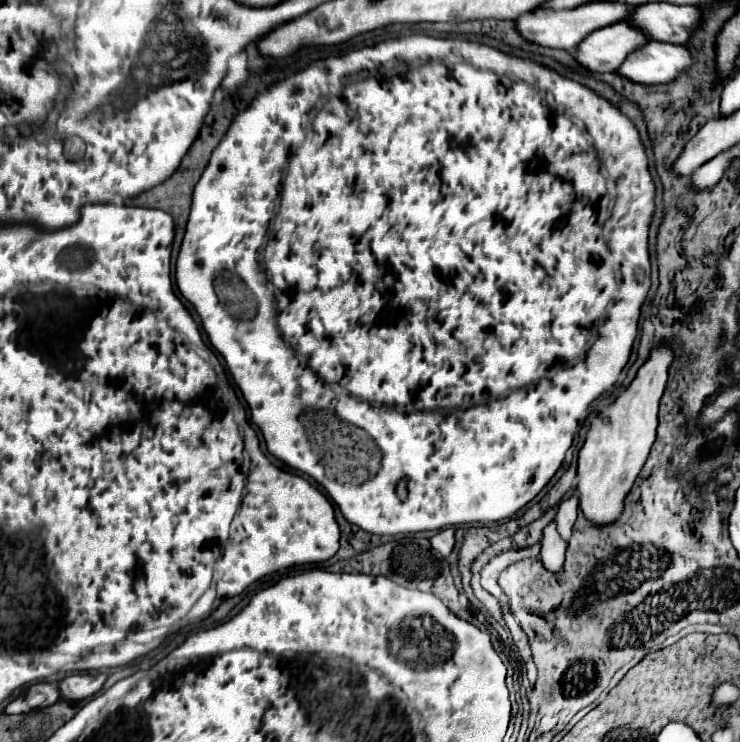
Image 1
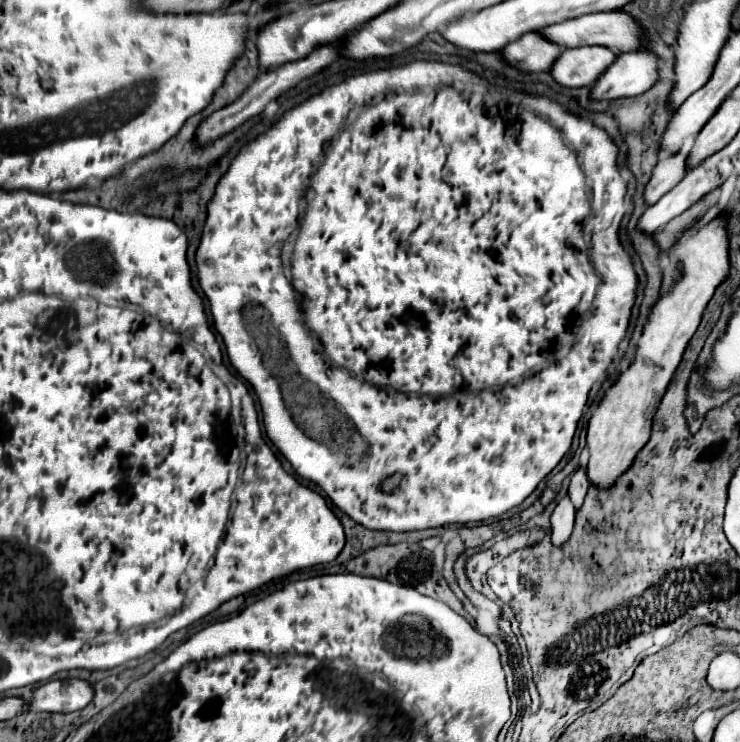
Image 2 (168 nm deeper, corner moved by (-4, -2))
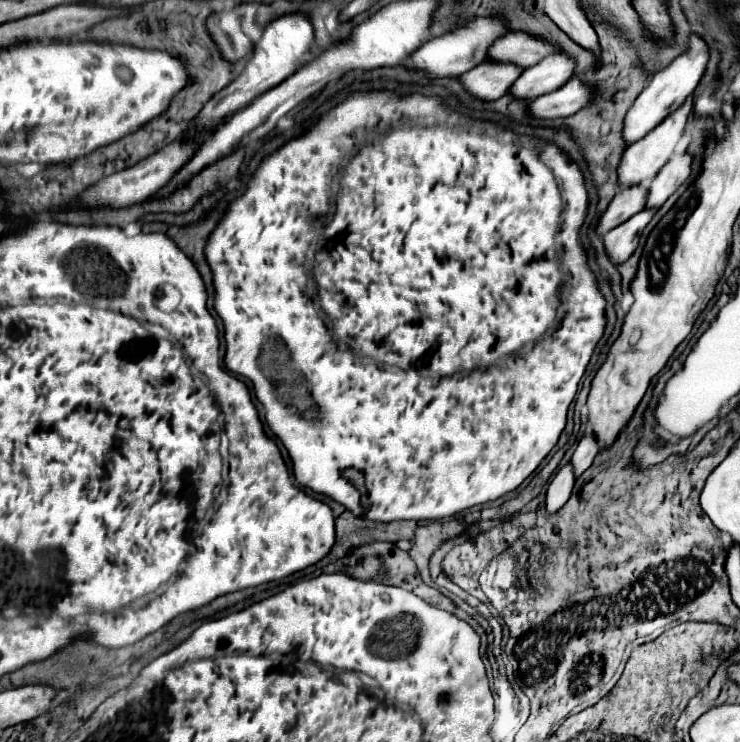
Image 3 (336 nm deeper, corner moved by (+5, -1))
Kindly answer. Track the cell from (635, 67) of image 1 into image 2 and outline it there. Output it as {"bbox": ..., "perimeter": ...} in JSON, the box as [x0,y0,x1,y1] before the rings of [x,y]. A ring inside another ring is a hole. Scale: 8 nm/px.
{"bbox":[590,49,658,101],"perimeter":[[[644,49],[622,53],[590,87],[590,99],[612,101],[640,95],[656,83],[656,73],[658,61],[652,53]]]}

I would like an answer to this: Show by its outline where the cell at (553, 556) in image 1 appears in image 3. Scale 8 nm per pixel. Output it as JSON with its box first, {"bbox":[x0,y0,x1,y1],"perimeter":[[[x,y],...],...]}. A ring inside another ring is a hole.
{"bbox":[545,464,575,514],"perimeter":[[[565,464],[555,474],[555,478],[551,480],[551,484],[547,488],[547,496],[545,496],[545,510],[547,510],[547,514],[555,514],[555,512],[559,512],[563,508],[563,504],[571,496],[573,484],[575,484],[575,478],[573,478],[573,472],[571,472],[571,464]]]}

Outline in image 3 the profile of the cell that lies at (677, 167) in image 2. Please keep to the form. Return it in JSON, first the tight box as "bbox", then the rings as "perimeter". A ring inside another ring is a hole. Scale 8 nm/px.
{"bbox":[597,184,647,234],"perimeter":[[[635,184],[635,186],[627,186],[623,190],[619,190],[617,196],[611,200],[607,212],[603,214],[597,232],[599,234],[609,232],[611,228],[619,226],[627,218],[631,218],[633,214],[643,210],[645,204],[647,204],[647,186],[645,184]]]}

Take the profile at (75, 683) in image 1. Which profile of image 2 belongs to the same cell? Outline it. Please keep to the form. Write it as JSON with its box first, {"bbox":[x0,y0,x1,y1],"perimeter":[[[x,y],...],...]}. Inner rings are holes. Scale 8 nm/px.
{"bbox":[28,679,94,713],"perimeter":[[[64,679],[64,681],[46,681],[44,685],[38,685],[32,689],[32,697],[28,699],[28,711],[40,713],[72,713],[72,711],[80,711],[84,709],[94,697],[94,689],[90,683],[82,681],[82,679]]]}

